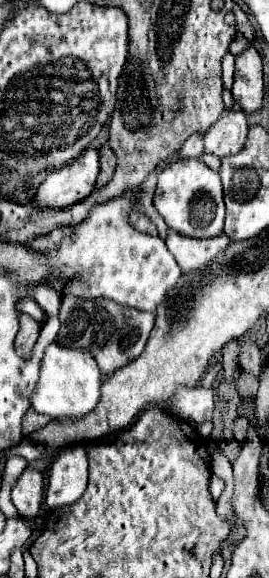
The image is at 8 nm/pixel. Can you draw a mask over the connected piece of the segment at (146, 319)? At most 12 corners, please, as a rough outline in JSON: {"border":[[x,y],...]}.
{"border":[[110,299],[60,303],[62,347],[104,375],[136,359],[154,315]]}

